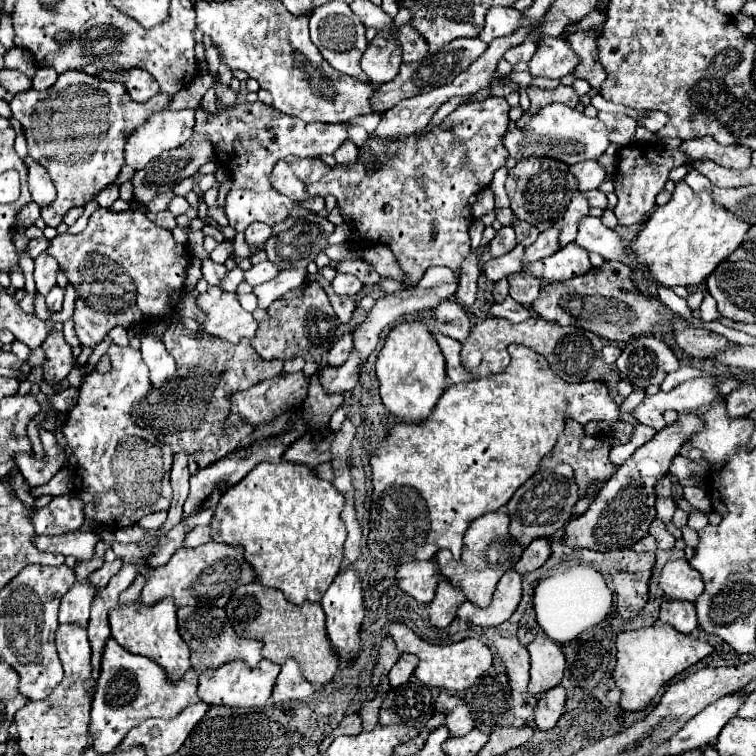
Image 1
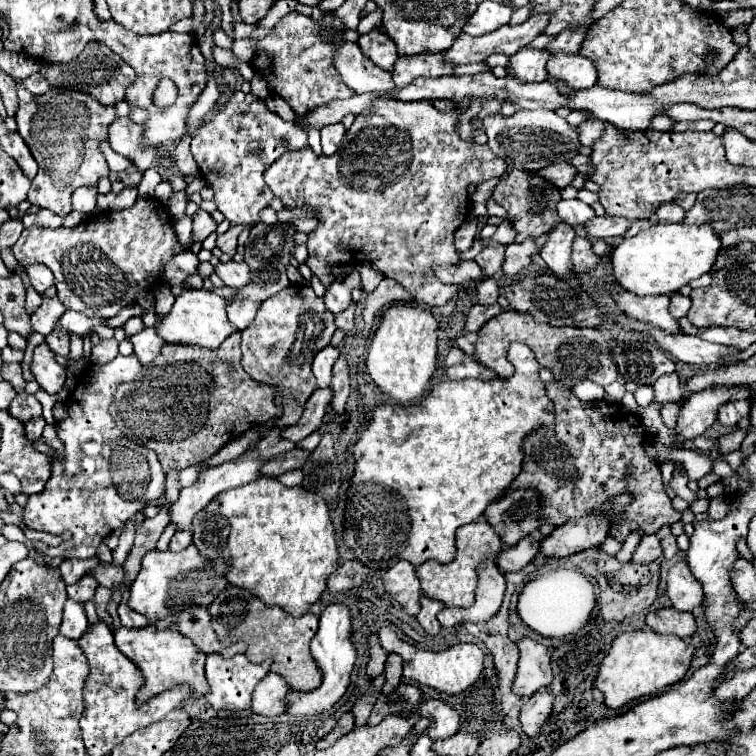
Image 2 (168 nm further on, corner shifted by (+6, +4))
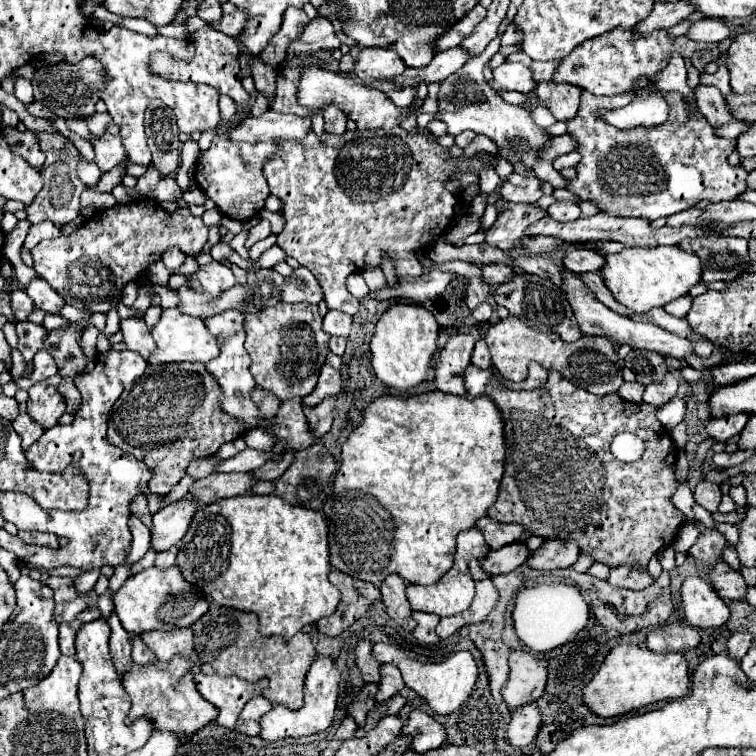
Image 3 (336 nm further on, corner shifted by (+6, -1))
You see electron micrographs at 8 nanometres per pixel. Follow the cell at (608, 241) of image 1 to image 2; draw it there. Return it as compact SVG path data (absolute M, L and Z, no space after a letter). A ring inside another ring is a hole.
M561 200L557 204L557 212L561 216L561 220L569 222L573 228L583 228L587 224L587 220L593 220L595 212L589 204L581 202L581 200Z

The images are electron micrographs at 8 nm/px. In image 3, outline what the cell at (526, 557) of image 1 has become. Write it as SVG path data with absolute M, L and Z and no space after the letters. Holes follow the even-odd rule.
M511 543L497 551L489 551L481 559L481 567L487 571L487 575L499 575L499 573L511 573L519 565L525 563L529 555L529 549L525 543Z

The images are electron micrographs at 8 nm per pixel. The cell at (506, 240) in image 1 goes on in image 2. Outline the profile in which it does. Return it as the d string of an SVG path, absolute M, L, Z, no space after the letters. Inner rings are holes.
M485 240L485 246L475 256L475 262L485 270L485 278L487 278L501 270L503 258L505 258L505 244L495 242L495 240Z

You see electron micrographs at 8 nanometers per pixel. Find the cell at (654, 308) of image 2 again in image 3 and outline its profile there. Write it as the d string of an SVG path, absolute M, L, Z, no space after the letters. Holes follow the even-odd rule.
M585 273L585 275L577 275L577 277L585 283L585 287L591 291L591 295L593 295L599 303L603 303L605 307L613 309L615 313L631 315L631 311L629 311L627 307L623 307L621 303L617 303L617 301L613 299L611 291L605 287L605 283L603 283L603 279L601 279L601 275L599 275L599 273Z

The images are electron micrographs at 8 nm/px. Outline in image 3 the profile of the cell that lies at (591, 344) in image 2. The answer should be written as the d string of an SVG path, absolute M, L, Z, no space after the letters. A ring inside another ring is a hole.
M509 315L507 319L501 319L499 323L489 327L485 341L489 345L493 365L501 371L503 377L515 383L527 378L529 361L537 361L547 371L561 371L573 385L599 397L617 393L623 383L619 357L607 337L581 337L577 343L565 343L559 339L559 335L533 331L521 319Z

